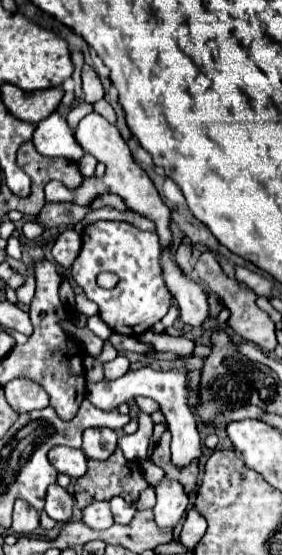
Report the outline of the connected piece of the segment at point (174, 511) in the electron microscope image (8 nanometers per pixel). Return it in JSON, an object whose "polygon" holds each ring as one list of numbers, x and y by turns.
{"polygon":[[167,479,159,483,155,493,157,493,157,503,153,507,155,523,159,525,159,529,175,529,179,519,185,515,189,503,187,493,177,481,167,481]]}

